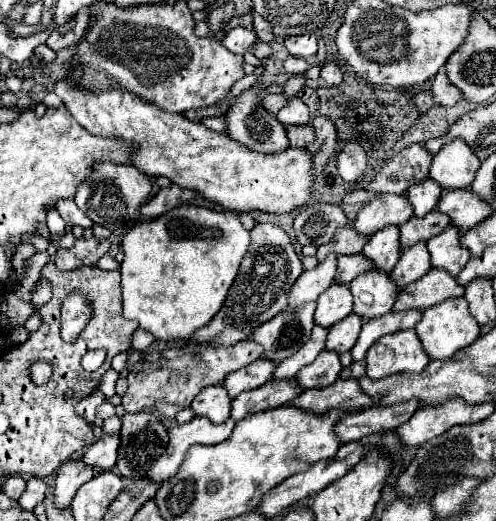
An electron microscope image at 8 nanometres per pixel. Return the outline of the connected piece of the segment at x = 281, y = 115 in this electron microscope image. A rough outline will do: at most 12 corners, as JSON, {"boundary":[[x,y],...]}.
{"boundary":[[295,95],[277,113],[283,125],[311,123],[307,105]]}

